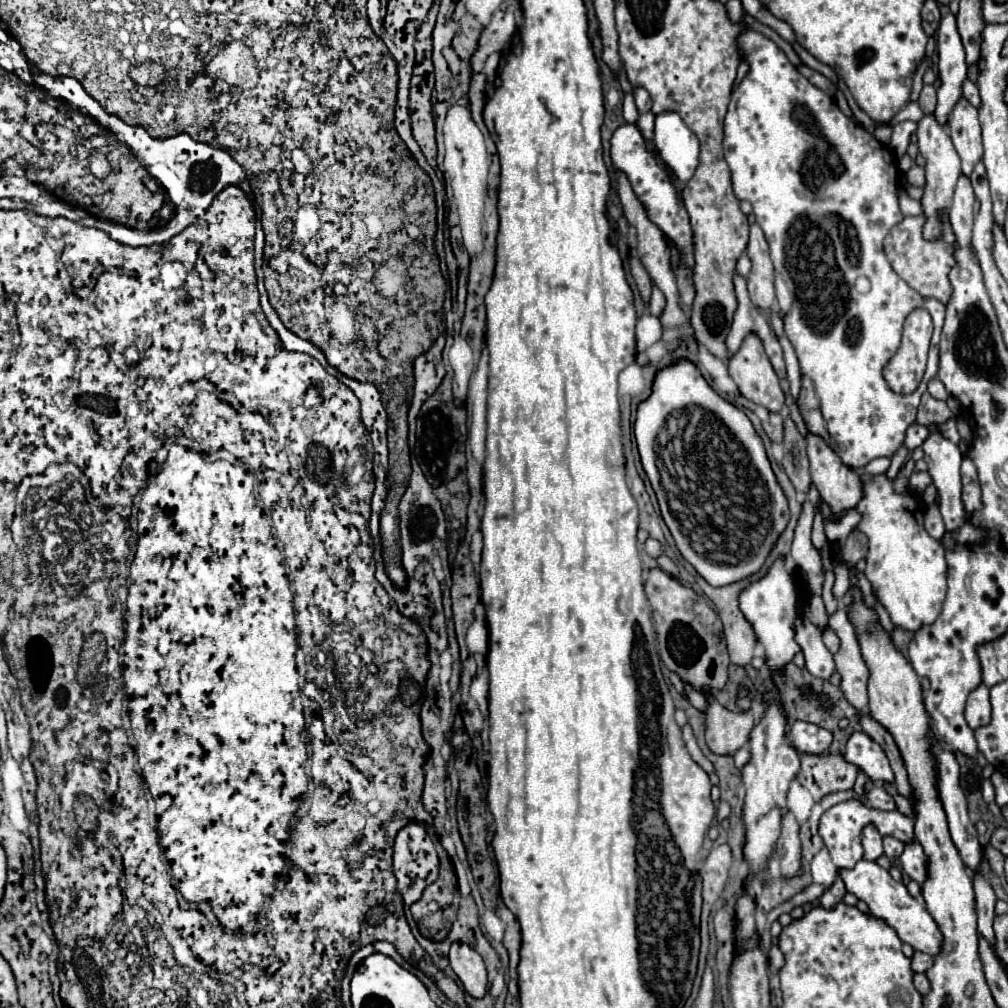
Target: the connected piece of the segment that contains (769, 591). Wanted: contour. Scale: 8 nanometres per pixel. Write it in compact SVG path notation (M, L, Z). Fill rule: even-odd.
M778 557L774 565L768 569L768 573L750 583L742 593L740 593L740 611L744 613L746 621L752 625L756 639L764 645L766 651L766 667L768 671L782 673L788 663L792 663L794 655L800 653L800 645L796 643L796 619L800 617L800 597L796 589L796 581L790 569L786 569L786 559Z

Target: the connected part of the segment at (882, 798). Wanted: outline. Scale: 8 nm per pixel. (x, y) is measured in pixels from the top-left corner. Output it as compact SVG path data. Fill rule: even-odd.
M868 783L868 785L866 785L866 803L868 803L870 807L874 807L874 809L896 811L894 797L888 795L882 785L876 785L876 783Z

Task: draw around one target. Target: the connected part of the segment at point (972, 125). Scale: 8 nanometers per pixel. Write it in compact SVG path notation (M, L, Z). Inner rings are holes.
M964 97L952 109L950 137L962 159L962 173L970 177L974 165L982 159L982 135L978 109Z

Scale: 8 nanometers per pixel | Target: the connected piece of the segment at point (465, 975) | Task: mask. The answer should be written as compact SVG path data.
M454 943L450 947L450 967L462 981L464 989L480 999L488 991L488 979L486 979L486 967L482 957L466 943Z

